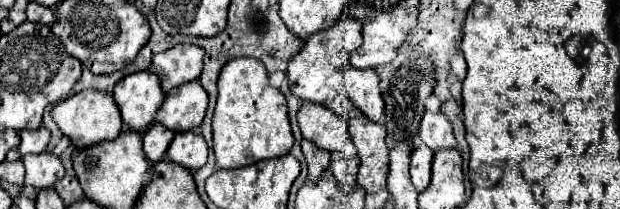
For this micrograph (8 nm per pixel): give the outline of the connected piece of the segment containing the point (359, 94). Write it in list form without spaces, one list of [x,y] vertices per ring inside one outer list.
[[[348,65],[344,69],[344,93],[364,115],[378,121],[384,113],[384,101],[378,87],[380,79],[374,69],[356,69]]]

